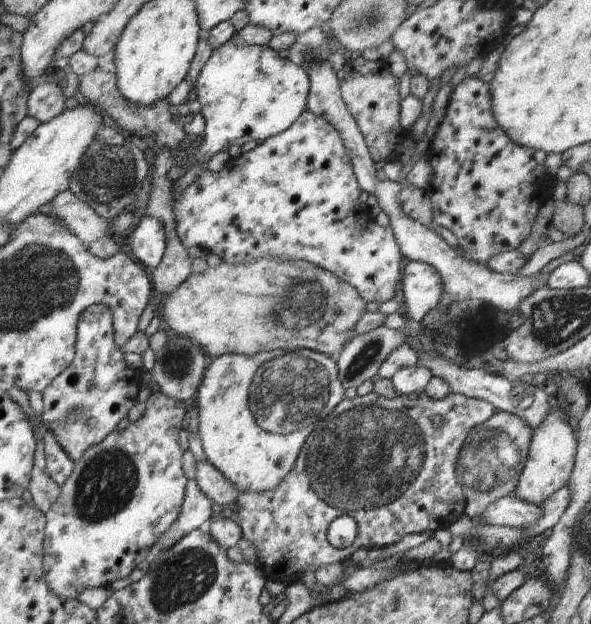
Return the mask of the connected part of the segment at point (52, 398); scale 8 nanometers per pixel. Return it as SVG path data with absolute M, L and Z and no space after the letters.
M104 303L84 309L77 322L73 361L42 392L45 405L41 420L74 462L90 447L100 444L128 416L144 384L144 370L126 364L125 354L115 343L114 331L113 312Z

